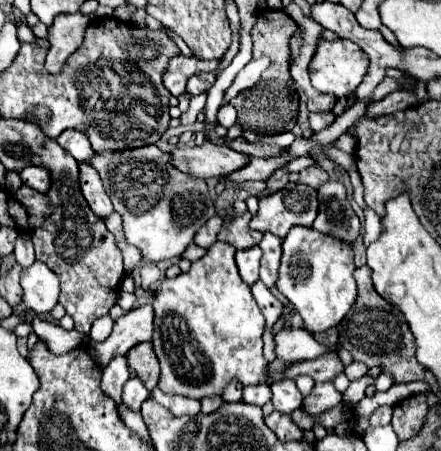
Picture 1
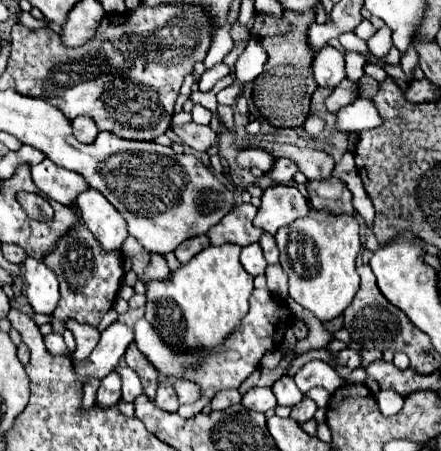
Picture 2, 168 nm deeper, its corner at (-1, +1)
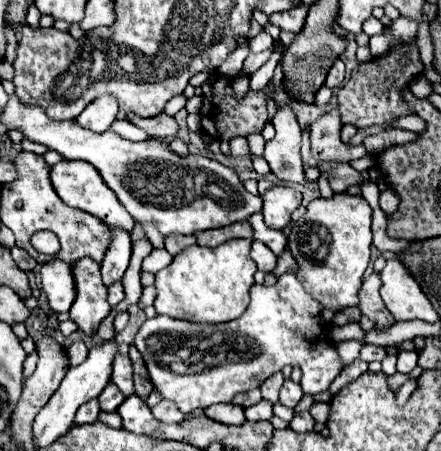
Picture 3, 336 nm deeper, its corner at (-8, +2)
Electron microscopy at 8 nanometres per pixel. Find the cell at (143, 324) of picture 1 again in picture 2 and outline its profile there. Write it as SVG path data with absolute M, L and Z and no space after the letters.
M123 323L109 325L85 361L73 361L77 383L85 385L89 379L107 377L123 357L127 345L133 341L133 329Z

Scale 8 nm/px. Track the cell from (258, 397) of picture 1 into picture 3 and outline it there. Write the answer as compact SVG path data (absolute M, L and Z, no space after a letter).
M260 400L258 404L248 406L244 410L244 414L248 420L270 420L272 418L272 406L274 404L270 400Z

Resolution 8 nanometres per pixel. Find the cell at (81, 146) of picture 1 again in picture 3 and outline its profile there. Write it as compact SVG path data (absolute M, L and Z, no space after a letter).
M100 96L96 102L88 104L84 108L84 112L76 118L84 128L92 130L92 132L106 132L114 118L116 118L116 112L118 112L118 104L116 104L116 98L114 96Z

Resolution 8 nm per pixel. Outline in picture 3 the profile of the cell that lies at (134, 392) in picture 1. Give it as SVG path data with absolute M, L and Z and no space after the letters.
M116 354L112 382L122 390L124 396L132 396L134 394L134 370L132 370L132 362L130 362L128 356Z

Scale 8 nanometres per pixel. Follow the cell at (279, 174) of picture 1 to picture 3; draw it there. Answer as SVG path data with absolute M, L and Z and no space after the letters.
M330 110L322 114L310 128L312 134L312 156L316 160L330 162L352 162L356 158L366 156L364 146L348 146L340 138L342 120L338 110Z

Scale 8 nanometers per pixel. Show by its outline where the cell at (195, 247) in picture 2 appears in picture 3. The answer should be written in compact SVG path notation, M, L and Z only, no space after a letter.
M168 236L164 242L166 242L166 250L168 250L172 256L176 256L176 254L180 254L182 250L186 250L188 246L196 244L196 238L194 238L194 236Z

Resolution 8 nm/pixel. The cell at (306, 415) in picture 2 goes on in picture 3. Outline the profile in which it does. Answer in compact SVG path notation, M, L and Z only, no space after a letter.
M300 412L300 414L294 414L292 422L290 422L290 428L294 432L310 432L314 428L314 418L310 416L310 412Z

